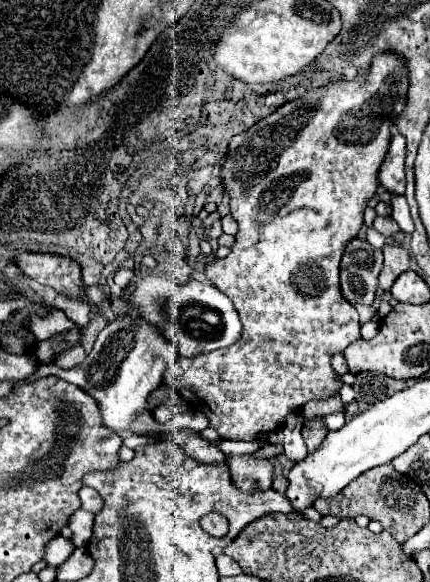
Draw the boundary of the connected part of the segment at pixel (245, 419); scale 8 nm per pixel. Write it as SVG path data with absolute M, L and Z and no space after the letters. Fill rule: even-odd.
M375 57L365 83L363 83L361 75L355 77L353 81L349 81L349 83L345 83L345 79L341 77L335 83L329 83L327 87L309 91L301 99L283 105L279 111L275 111L275 113L267 115L265 119L261 119L259 123L255 123L249 131L245 131L241 135L235 135L231 139L231 143L229 143L231 151L229 151L227 161L223 165L221 177L223 177L223 183L225 183L225 187L229 191L231 215L239 223L239 231L235 235L235 243L231 247L231 253L225 259L209 261L207 267L205 267L205 275L219 291L223 291L233 301L233 305L239 311L239 315L245 317L243 341L239 341L239 343L235 343L235 345L231 345L227 349L203 353L203 355L191 357L191 359L177 357L175 361L171 361L167 365L167 371L165 371L165 383L173 391L177 391L183 399L187 397L193 407L205 407L203 411L205 411L205 415L209 419L209 427L213 427L219 433L221 439L253 441L257 435L261 435L265 431L277 431L279 427L285 425L289 413L301 409L307 401L325 401L325 399L333 397L335 393L339 393L339 389L343 387L343 381L337 379L339 375L331 367L331 357L335 353L343 351L353 341L357 341L361 335L359 335L359 315L357 315L355 307L341 295L341 289L339 289L339 261L341 261L341 255L343 255L347 243L363 227L363 211L365 211L369 199L377 191L377 185L379 185L377 171L379 171L379 165L383 163L383 157L387 153L389 139L391 139L389 125L403 111L405 91L407 91L407 73L403 73L403 65L399 65L399 59L397 57ZM387 79L399 79L399 87L383 85L383 83L387 83Z

